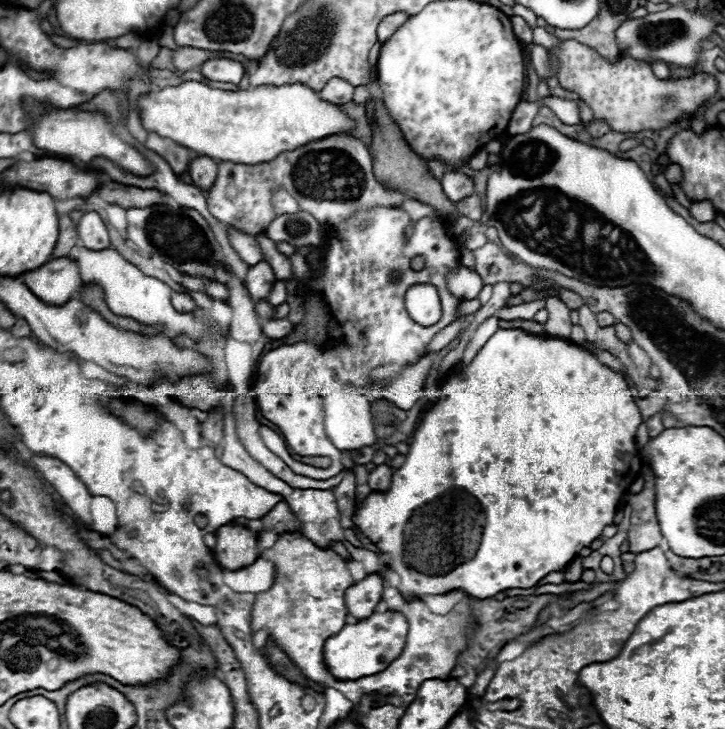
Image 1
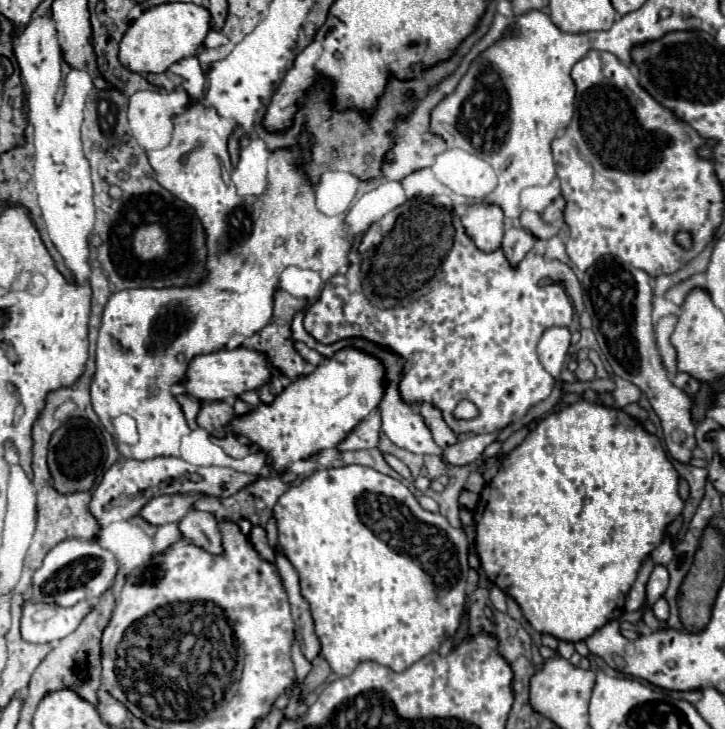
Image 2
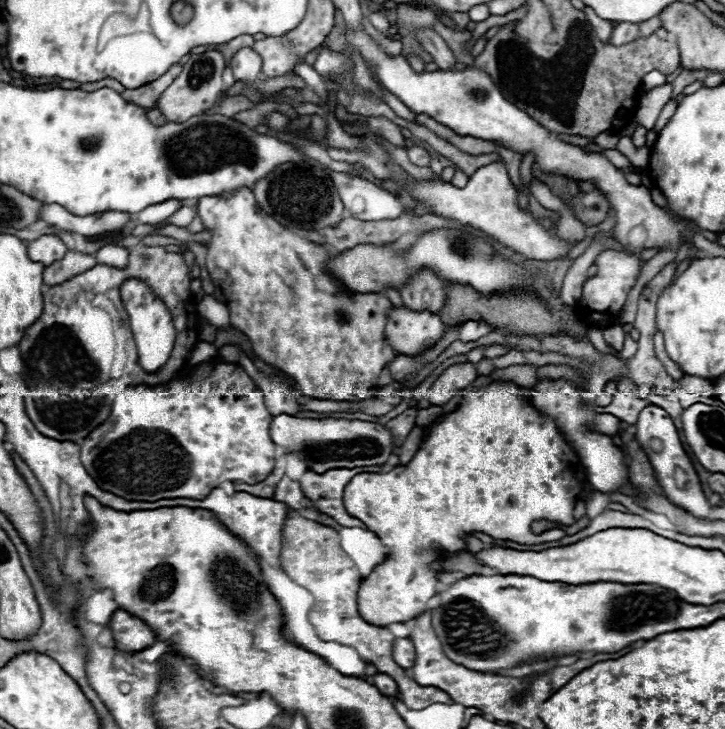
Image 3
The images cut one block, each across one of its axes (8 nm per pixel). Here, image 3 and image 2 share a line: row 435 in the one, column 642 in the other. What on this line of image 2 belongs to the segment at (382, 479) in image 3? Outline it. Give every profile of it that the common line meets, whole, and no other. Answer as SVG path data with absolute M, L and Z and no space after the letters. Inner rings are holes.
M580 400L576 404L570 404L562 408L560 412L554 412L538 422L538 426L524 438L520 446L516 446L508 458L502 462L500 472L492 478L492 482L482 490L480 502L474 510L474 524L476 524L476 550L480 564L486 572L486 576L506 594L510 594L518 606L524 612L524 618L530 622L530 626L540 634L550 634L558 640L568 642L580 642L586 640L590 634L594 634L600 626L618 620L624 612L626 592L630 590L632 582L636 580L638 568L644 562L644 558L650 556L650 552L662 542L664 528L682 512L684 502L678 496L678 472L670 464L664 448L660 446L658 438L648 434L640 422L630 418L624 410L608 408L600 404L590 404L586 400Z

